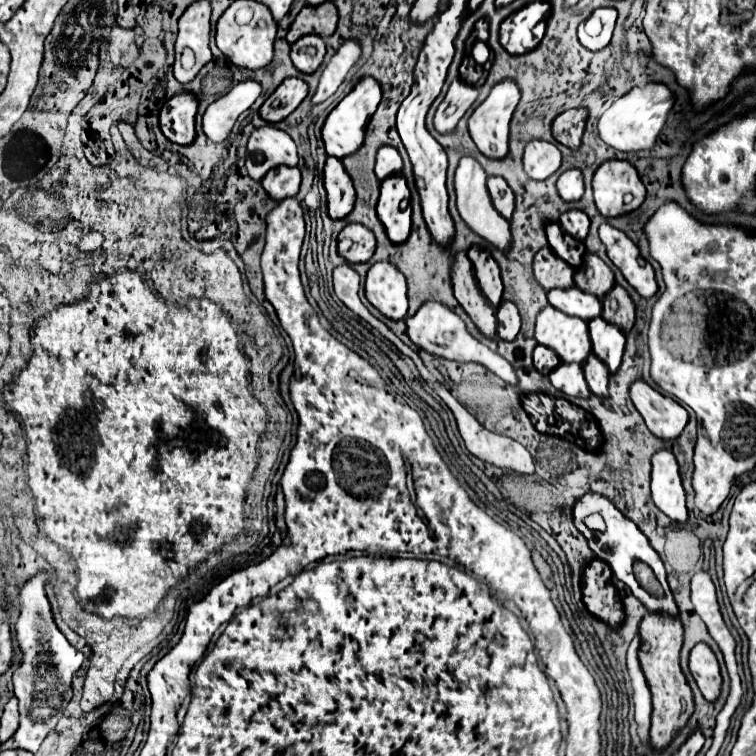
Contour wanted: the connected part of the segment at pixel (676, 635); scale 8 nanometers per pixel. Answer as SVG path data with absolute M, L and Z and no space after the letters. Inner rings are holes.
M646 611L640 621L640 649L638 661L646 675L646 683L652 693L652 727L650 741L654 749L666 747L674 735L686 725L694 711L692 691L686 683L686 677L680 669L680 647L682 647L682 623L678 617Z

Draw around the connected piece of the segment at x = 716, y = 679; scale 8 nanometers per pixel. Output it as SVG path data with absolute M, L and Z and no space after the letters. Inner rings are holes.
M698 643L690 651L690 673L704 695L706 701L716 701L720 695L722 687L722 677L720 677L720 667L718 661L712 653L712 649L706 643Z

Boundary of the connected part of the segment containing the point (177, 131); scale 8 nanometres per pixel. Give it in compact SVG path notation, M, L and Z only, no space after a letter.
M180 93L164 103L160 111L160 129L162 133L178 145L190 145L196 139L194 117L198 101L192 93Z

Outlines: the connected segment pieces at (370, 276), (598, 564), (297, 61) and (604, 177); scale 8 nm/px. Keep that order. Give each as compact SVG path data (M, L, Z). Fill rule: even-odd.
M390 261L374 263L366 273L366 299L386 317L402 319L408 311L406 279Z
M598 557L588 561L584 567L582 601L596 619L610 627L618 627L624 621L624 607L616 587L612 585L612 573L608 573L608 565Z
M306 35L292 45L292 63L302 73L314 73L320 67L324 55L326 55L326 45L322 37L316 35ZM310 47L314 49L314 53L308 51Z
M606 161L602 163L592 181L594 203L602 217L620 217L644 203L646 189L636 169L628 161ZM632 193L632 203L624 203L624 195Z

